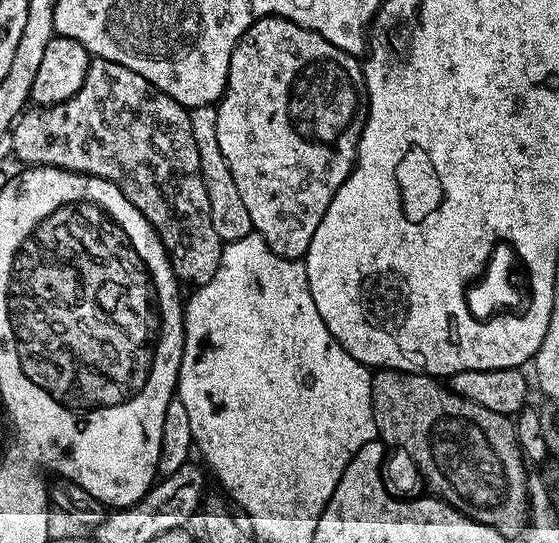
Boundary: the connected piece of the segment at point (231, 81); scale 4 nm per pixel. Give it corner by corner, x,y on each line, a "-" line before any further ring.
267,16
264,20
258,20
253,27
235,43
235,49
229,62
227,71
227,88
223,91
221,99
216,107
217,114
217,142
221,146
221,154
225,156
225,162
233,174
233,182
237,182
237,190
241,194
241,202
245,202
245,210
249,210
251,227
266,242
269,250
286,260
303,260
309,250
309,242
321,222
321,218
327,213
329,202
337,194
337,190
347,180
347,175
355,166
355,157
359,151
359,136
363,133
364,120
317,120
331,108
349,108
365,102
351,102
347,90
331,90
335,86
337,74
361,74
361,64
354,56
345,58
339,66
335,66
329,58
329,42
321,38
316,32
310,32
291,20
283,20
280,16

